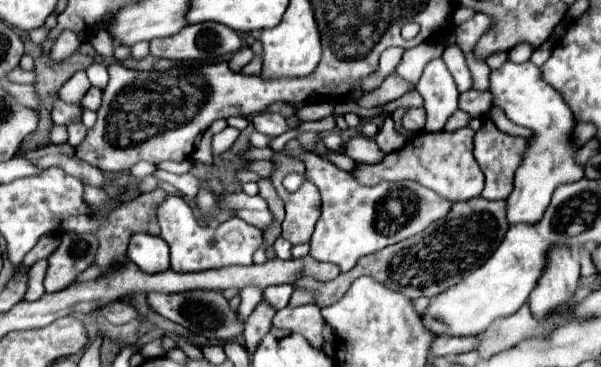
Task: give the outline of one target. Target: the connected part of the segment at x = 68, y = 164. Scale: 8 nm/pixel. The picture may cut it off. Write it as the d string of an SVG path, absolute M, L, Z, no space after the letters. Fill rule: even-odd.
M69 143L63 145L45 145L37 149L27 149L21 153L21 157L29 159L37 169L45 171L49 167L61 167L67 175L77 177L83 185L93 185L93 187L103 187L105 185L105 175L97 169L91 167L89 163L81 161L75 155L75 149Z

